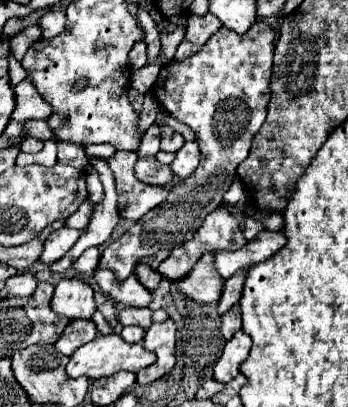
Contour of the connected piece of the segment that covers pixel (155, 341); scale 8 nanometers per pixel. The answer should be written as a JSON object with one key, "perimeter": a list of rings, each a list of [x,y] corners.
{"perimeter":[[[170,318],[162,324],[152,324],[146,330],[142,346],[146,350],[154,352],[158,356],[158,360],[152,366],[148,366],[136,374],[138,384],[142,384],[142,386],[150,384],[150,382],[162,378],[164,374],[168,374],[172,370],[172,366],[176,362],[174,344],[176,344],[176,324]]]}

